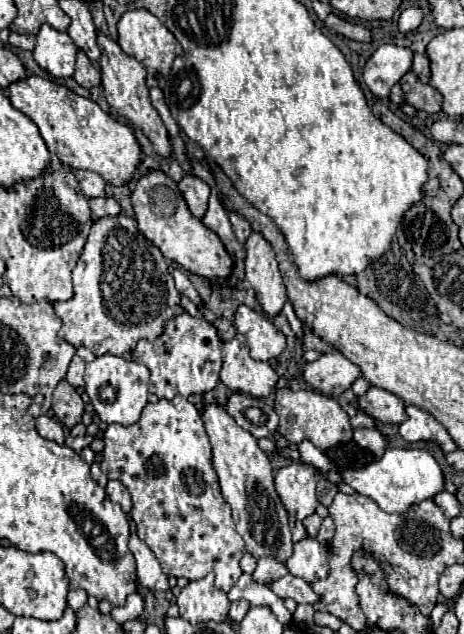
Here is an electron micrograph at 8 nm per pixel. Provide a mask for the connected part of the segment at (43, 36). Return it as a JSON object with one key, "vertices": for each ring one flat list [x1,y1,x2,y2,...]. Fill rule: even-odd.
{"vertices":[[40,28,36,36,36,48,32,52,36,64,46,70,52,78,72,78,74,76,74,64,76,64,76,46,72,44,72,38,66,32,56,32,54,28]]}

